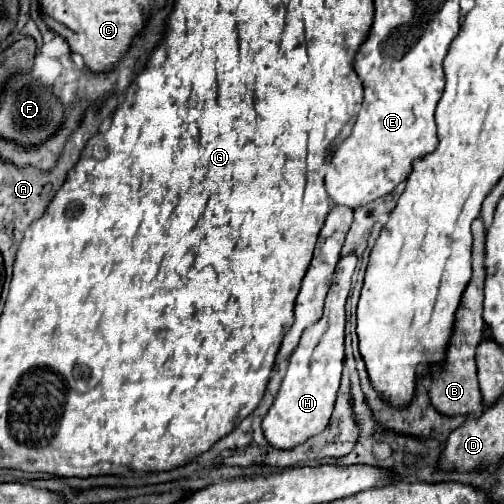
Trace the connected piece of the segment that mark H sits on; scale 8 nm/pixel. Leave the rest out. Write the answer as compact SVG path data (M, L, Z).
M346 255L338 261L330 291L324 301L322 319L312 325L300 339L300 345L290 357L288 371L282 379L280 393L264 417L262 429L266 441L274 449L294 449L306 443L310 437L322 433L328 427L328 419L334 409L336 393L342 379L344 363L344 303L350 293L352 273L356 267L356 255Z

